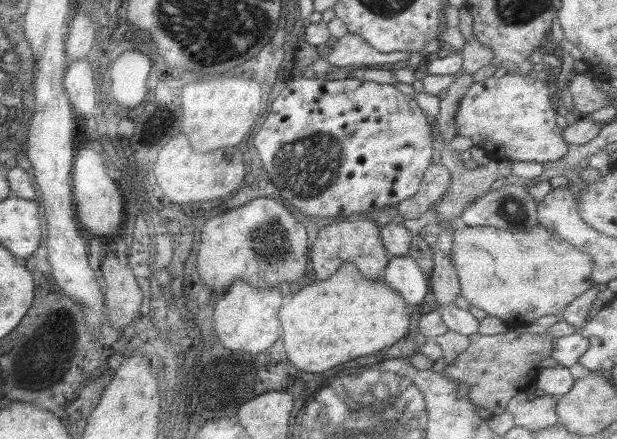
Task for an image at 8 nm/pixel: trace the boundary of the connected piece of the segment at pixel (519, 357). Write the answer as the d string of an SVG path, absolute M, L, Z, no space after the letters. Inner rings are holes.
M523 328L507 329L496 335L480 335L478 332L468 336L469 344L447 366L442 368L450 379L462 382L468 387L467 398L478 410L484 410L491 416L502 413L507 401L518 392L524 392L525 387L534 383L538 362L550 355L553 350L555 337L544 334L532 334L523 331Z

